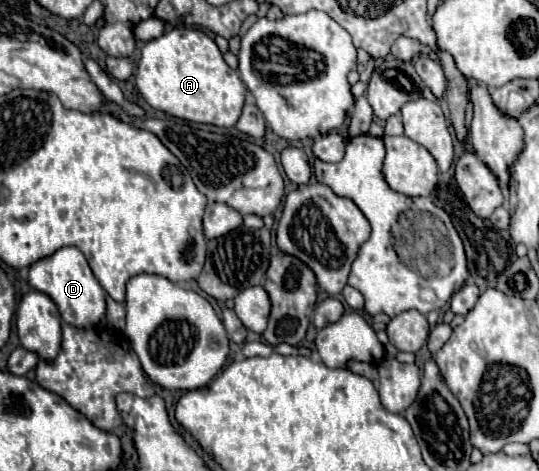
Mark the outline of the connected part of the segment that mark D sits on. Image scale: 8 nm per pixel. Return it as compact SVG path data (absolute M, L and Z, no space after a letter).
M63 247L57 253L53 253L47 259L37 261L29 267L29 281L31 287L47 293L55 305L59 307L59 313L65 323L79 325L79 329L91 329L99 325L105 317L105 291L99 285L99 281L93 277L93 271L83 257L83 253L77 247Z

